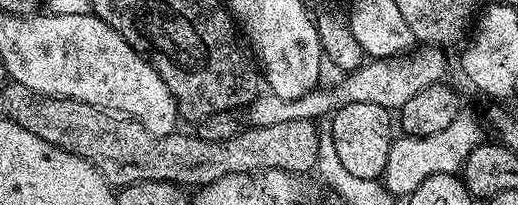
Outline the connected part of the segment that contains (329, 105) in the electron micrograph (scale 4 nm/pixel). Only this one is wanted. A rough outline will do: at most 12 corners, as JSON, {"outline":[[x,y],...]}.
{"outline":[[441,47],[370,59],[331,91],[259,94],[249,126],[318,121],[349,103],[397,112],[447,78]]}

